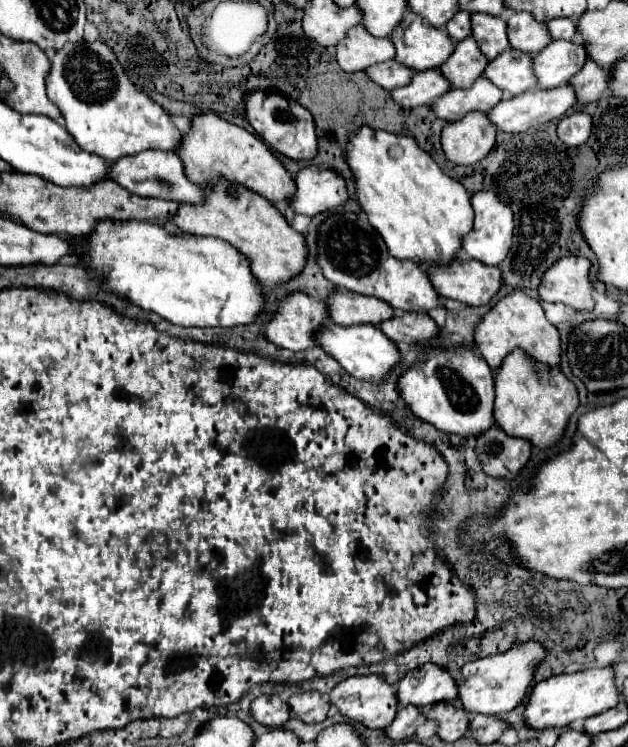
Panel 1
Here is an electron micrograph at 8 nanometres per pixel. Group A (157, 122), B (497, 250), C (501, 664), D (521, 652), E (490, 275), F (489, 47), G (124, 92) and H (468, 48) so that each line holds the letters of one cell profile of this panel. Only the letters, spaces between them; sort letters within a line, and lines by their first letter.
A G
B
C D
E
F
H

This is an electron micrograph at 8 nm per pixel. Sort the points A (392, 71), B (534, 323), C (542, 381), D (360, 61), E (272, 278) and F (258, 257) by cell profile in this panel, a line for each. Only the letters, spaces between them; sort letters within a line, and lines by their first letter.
A
B
C
D
E F

